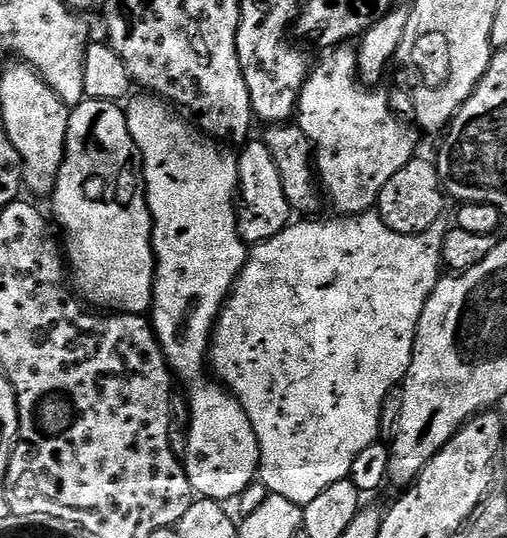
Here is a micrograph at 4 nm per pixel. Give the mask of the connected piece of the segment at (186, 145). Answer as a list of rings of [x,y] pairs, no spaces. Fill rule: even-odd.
[[[148,92],[138,95],[138,98],[128,99],[129,106],[124,107],[124,112],[137,145],[139,162],[143,167],[145,196],[153,213],[153,331],[157,333],[157,342],[165,354],[170,371],[189,393],[189,443],[185,446],[185,454],[183,450],[183,465],[193,493],[225,504],[228,503],[229,494],[233,500],[237,500],[255,482],[261,464],[259,440],[255,436],[255,428],[251,428],[251,420],[247,420],[247,412],[220,381],[209,382],[210,375],[207,373],[213,327],[217,325],[217,317],[249,260],[247,243],[239,236],[237,227],[237,154],[202,134],[196,125],[186,121],[164,98]]]

